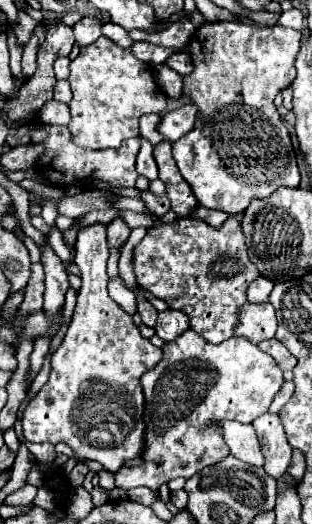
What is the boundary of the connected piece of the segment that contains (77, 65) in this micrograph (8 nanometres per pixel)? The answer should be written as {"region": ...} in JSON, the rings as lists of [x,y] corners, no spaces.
{"region":[[[106,36],[81,47],[79,56],[71,62],[71,142],[81,148],[101,150],[117,148],[123,140],[139,136],[139,116],[165,110],[165,94],[153,80],[153,70],[137,60],[127,48],[121,48]]]}

